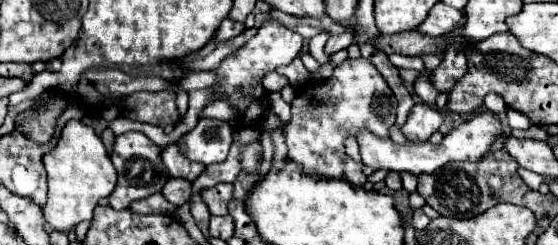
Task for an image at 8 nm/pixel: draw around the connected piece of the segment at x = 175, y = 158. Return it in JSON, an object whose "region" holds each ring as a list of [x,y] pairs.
{"region":[[[169,144],[163,150],[163,162],[171,178],[187,178],[193,182],[195,178],[199,178],[201,172],[205,172],[205,166],[199,162],[191,162],[177,144]]]}

